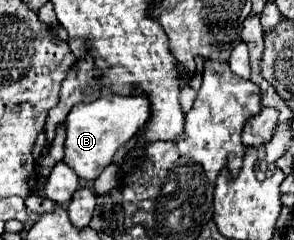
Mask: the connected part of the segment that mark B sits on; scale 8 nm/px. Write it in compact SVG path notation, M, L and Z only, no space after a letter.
M102 95L90 103L78 103L66 119L66 155L64 163L84 181L94 181L104 167L112 163L114 153L126 145L138 129L146 125L150 107L146 95Z

